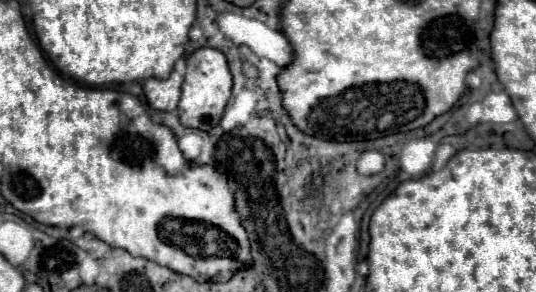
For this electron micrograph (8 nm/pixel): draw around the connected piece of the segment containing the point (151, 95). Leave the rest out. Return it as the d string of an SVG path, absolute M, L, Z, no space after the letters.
M172 71L168 79L146 79L144 81L144 95L148 105L158 111L174 111L180 99L182 89L182 75Z

